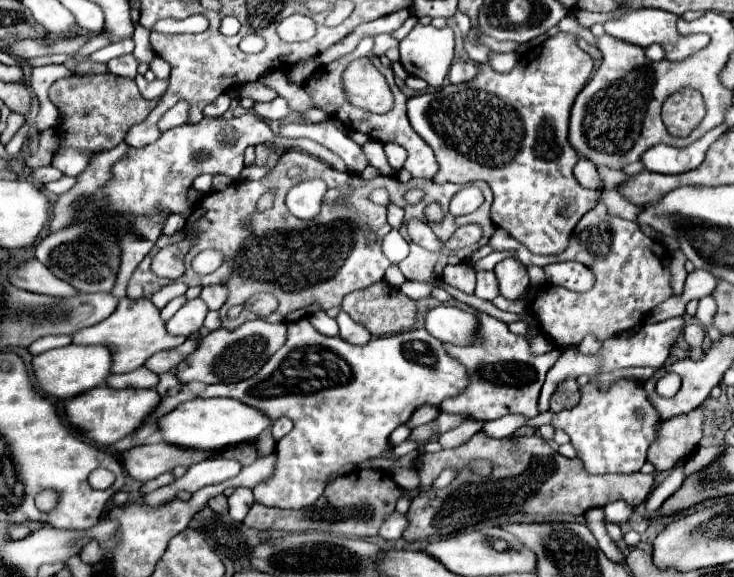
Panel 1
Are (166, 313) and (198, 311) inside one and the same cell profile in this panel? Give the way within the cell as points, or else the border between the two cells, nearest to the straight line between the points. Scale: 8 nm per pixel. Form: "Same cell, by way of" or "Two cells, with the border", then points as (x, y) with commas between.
Two cells, with the border (165, 322), (168, 322), (176, 314), (176, 311), (178, 311), (180, 307), (184, 306), (184, 303), (186, 303), (187, 300)

